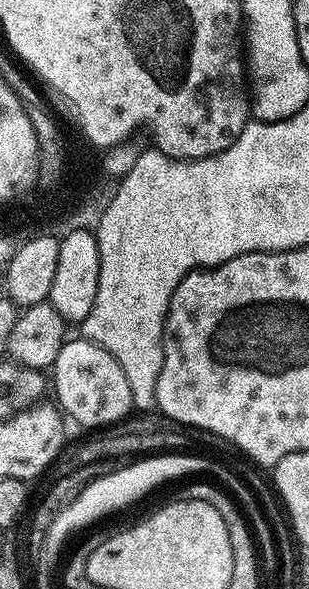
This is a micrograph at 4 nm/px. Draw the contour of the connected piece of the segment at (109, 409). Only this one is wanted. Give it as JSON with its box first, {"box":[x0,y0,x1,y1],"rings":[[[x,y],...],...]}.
{"box":[51,337,134,427],"rings":[[[84,337],[70,338],[59,349],[51,368],[51,391],[57,394],[56,402],[60,410],[64,412],[70,420],[74,419],[77,423],[82,423],[85,427],[105,427],[108,423],[117,423],[128,411],[134,410],[133,398],[131,397],[131,385],[127,385],[127,376],[123,369],[119,369],[119,361],[107,353],[98,343],[93,343]]]}

